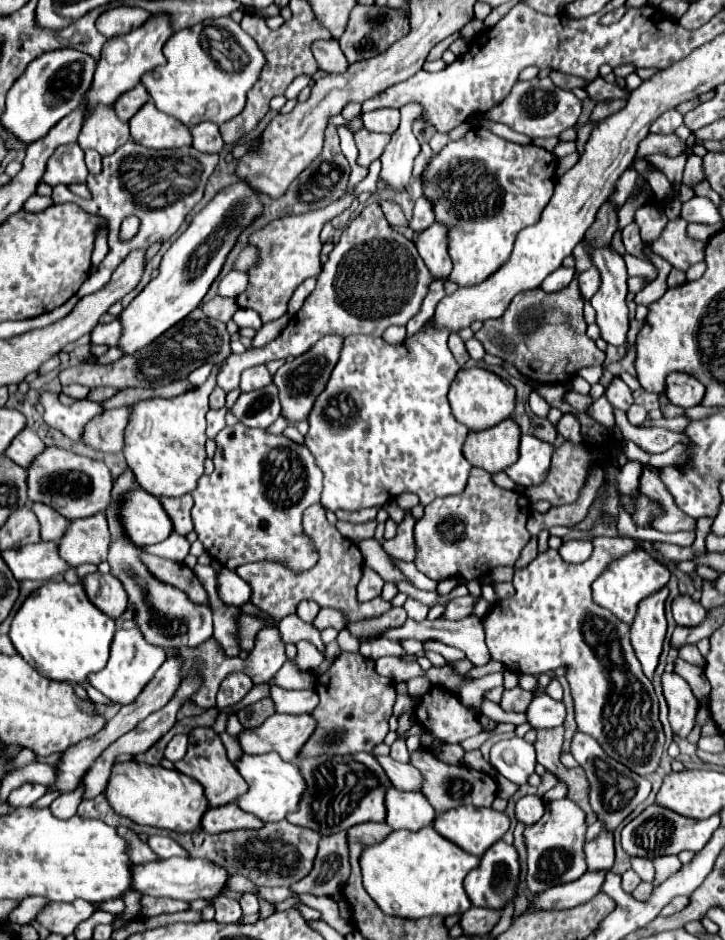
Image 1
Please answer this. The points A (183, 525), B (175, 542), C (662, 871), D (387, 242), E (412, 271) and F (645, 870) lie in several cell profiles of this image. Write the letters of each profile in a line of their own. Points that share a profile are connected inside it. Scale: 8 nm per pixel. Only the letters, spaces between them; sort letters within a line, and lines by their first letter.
A
B
C
D E
F

